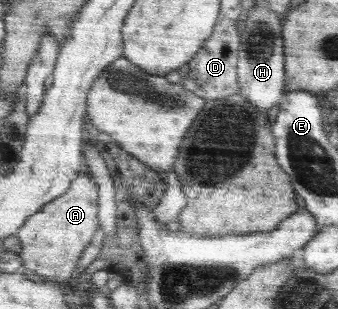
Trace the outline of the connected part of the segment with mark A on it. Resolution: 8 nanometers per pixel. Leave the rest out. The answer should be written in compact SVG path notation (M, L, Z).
M87 170L82 171L68 192L36 213L18 233L25 269L56 282L67 282L75 277L80 272L82 256L101 226L100 200L97 182Z

